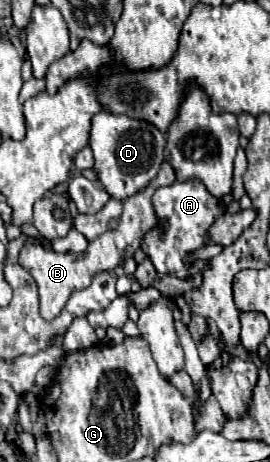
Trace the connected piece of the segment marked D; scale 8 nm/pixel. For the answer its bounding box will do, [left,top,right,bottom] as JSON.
[89,111,165,201]

